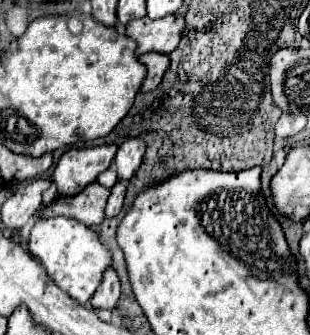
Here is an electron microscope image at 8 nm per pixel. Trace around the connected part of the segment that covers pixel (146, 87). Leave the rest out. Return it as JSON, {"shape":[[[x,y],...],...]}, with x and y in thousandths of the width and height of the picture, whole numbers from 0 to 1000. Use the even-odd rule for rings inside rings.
{"shape":[[[484,158],[484,164],[445,170],[445,182],[452,182],[458,194],[471,194],[471,236],[465,236],[452,272],[458,272],[458,278],[490,272],[490,266],[510,260],[510,248],[523,242],[523,224],[535,218],[535,206],[542,206],[542,194],[548,194],[548,170],[542,170],[542,164],[497,164],[497,158]]]}

